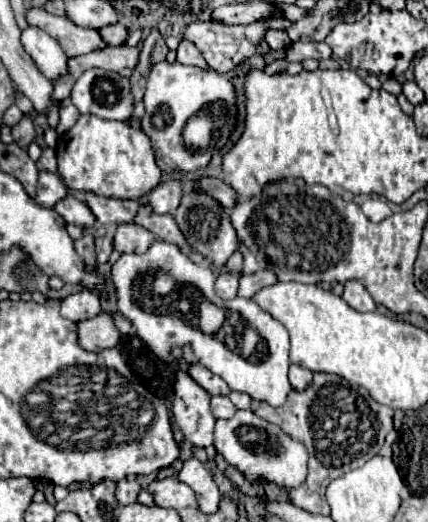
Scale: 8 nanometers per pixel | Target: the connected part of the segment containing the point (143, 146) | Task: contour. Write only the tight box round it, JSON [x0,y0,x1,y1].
[55,115,161,199]

